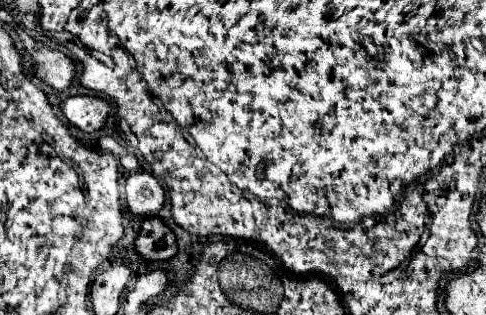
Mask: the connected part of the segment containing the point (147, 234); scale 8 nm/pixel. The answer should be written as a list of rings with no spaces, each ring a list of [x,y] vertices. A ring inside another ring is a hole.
[[[145,218],[135,238],[135,252],[147,262],[169,260],[177,252],[175,234],[159,218]]]

